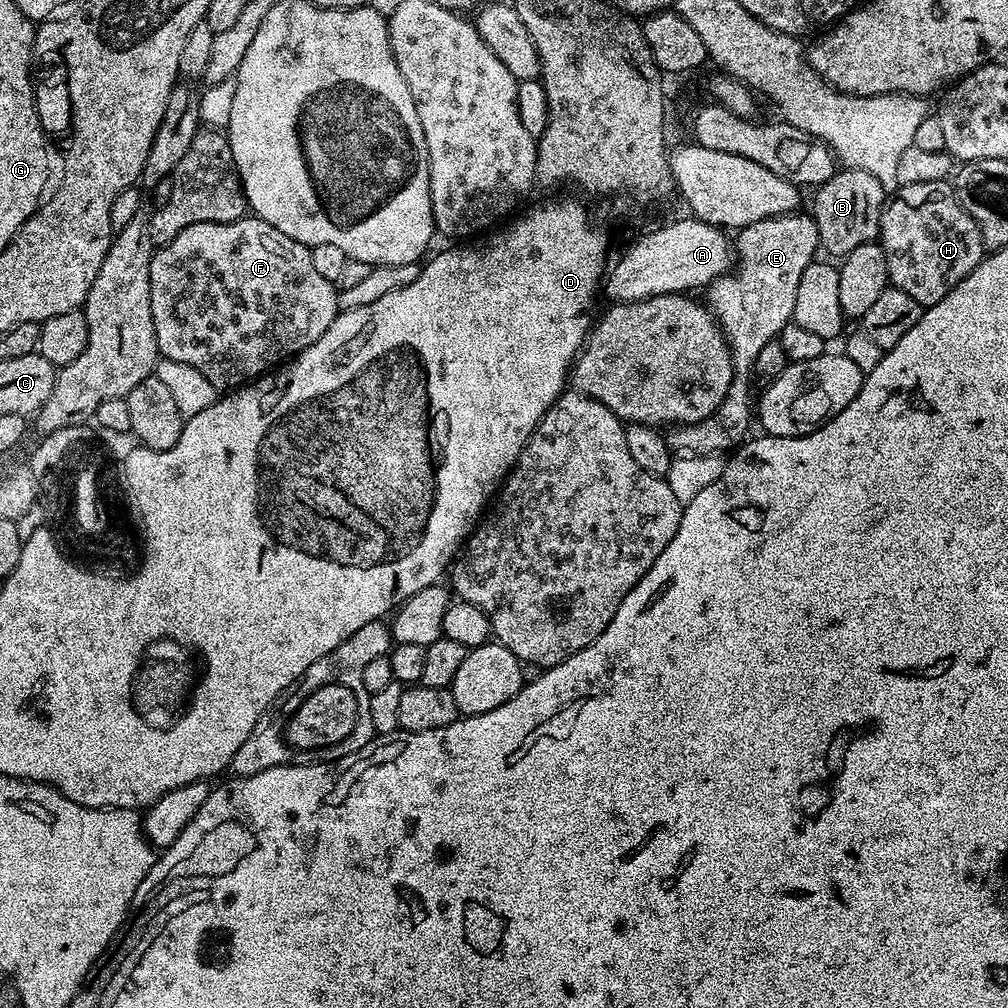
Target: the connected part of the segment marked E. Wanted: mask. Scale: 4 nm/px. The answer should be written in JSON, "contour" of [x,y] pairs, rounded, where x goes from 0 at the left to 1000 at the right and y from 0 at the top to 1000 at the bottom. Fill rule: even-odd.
{"contour":[[[783,212],[780,214],[762,214],[756,220],[748,220],[743,226],[733,227],[728,234],[729,265],[722,273],[714,274],[706,282],[701,283],[701,301],[707,313],[718,328],[722,337],[722,346],[726,348],[726,378],[724,387],[712,403],[712,407],[704,415],[691,421],[671,423],[662,430],[661,438],[671,452],[695,452],[696,450],[722,450],[739,439],[743,432],[742,424],[748,421],[748,393],[742,390],[742,376],[747,376],[752,350],[760,339],[773,334],[776,323],[786,320],[788,312],[788,296],[792,292],[792,279],[796,277],[796,268],[811,257],[810,250],[814,249],[812,236],[812,224],[805,213]]]}

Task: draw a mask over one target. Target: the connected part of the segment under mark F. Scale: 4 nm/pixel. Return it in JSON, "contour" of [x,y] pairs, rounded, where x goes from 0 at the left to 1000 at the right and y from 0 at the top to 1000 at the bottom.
{"contour":[[[252,212],[223,222],[185,224],[169,241],[158,243],[149,260],[149,312],[153,312],[156,350],[164,357],[192,363],[215,387],[233,387],[295,353],[315,339],[335,313],[334,283],[315,273],[309,251],[307,243],[272,228]]]}

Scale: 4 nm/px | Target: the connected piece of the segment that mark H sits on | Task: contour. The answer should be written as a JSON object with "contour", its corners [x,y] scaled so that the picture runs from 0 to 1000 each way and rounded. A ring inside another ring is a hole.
{"contour":[[[940,179],[892,184],[878,197],[873,209],[871,241],[879,252],[882,283],[903,292],[903,296],[907,296],[907,300],[911,300],[916,307],[935,300],[935,296],[938,296],[938,292],[942,292],[942,288],[946,288],[946,284],[950,284],[950,280],[954,280],[978,253],[974,232],[966,216],[954,208],[948,188]]]}

